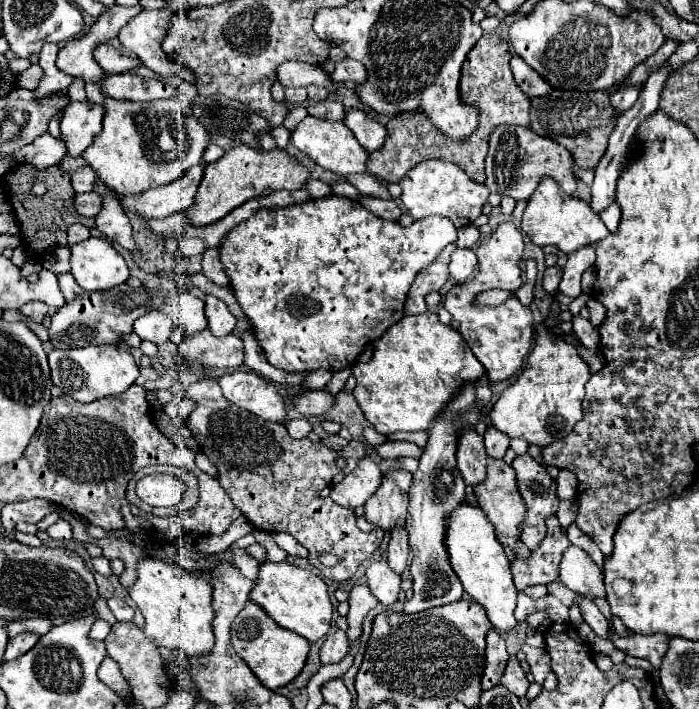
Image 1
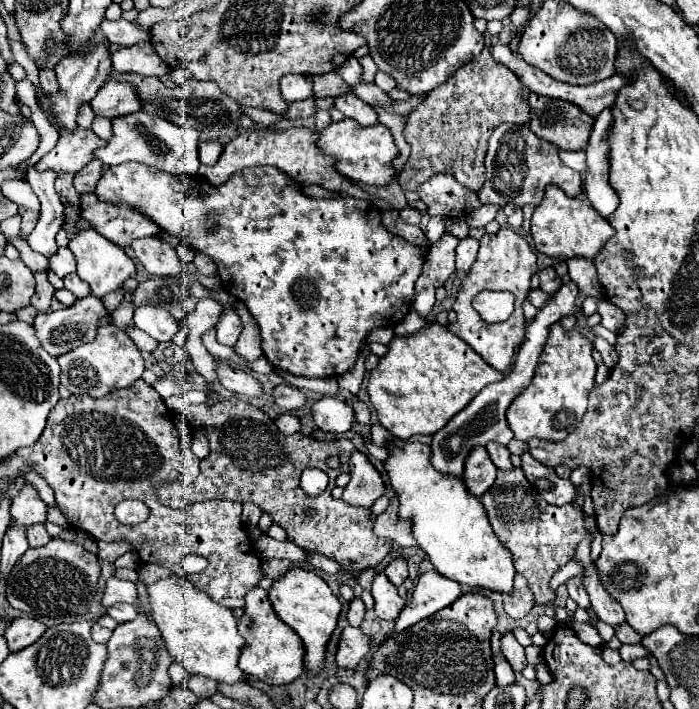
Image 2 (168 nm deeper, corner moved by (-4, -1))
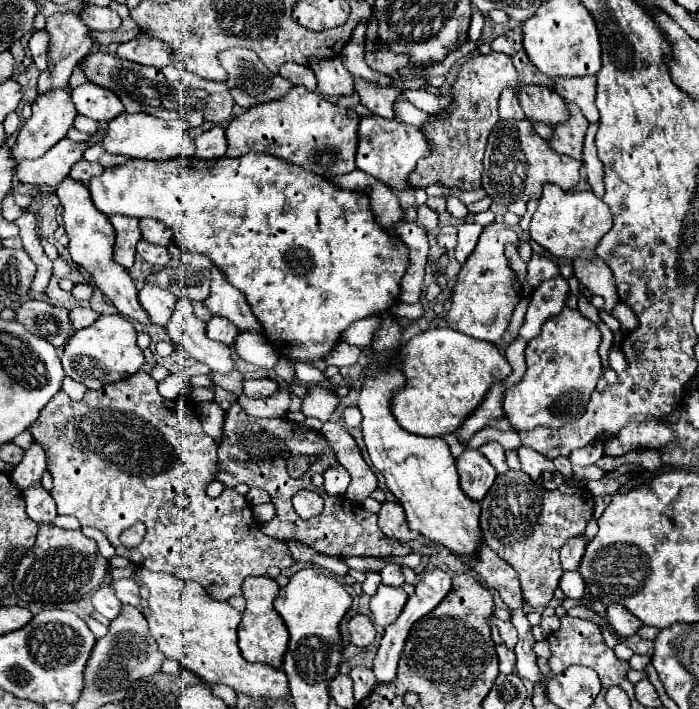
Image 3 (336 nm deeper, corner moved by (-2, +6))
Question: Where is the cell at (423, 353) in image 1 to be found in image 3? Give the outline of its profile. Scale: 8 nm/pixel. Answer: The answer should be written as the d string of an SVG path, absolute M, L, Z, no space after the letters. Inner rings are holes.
M429 328L413 336L397 354L395 364L405 374L405 386L393 394L391 410L399 426L417 436L449 434L479 406L495 380L511 374L497 346L451 328Z

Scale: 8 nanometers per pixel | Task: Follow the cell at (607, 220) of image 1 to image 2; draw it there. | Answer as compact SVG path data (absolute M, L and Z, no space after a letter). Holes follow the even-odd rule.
M605 109L595 119L591 129L589 145L585 149L587 155L587 171L585 171L585 193L591 205L603 215L609 217L619 205L617 193L609 185L609 157L607 157L607 129L611 123L611 111Z

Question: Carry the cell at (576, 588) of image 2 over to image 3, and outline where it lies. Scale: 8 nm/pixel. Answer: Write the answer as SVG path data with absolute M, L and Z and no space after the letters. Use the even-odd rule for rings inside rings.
M579 536L579 540L571 540L563 546L561 550L561 568L565 572L573 570L573 572L579 572L579 564L581 564L581 558L585 554L585 546L587 546L587 540L585 536Z

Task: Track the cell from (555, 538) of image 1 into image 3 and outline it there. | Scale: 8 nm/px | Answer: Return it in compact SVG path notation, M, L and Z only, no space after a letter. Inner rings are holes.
M509 470L495 478L489 494L481 500L481 508L485 544L519 572L525 602L533 608L547 606L563 576L559 550L571 538L581 536L593 516L591 492L585 486L571 488L567 484L561 484L557 490L545 490L523 470Z

